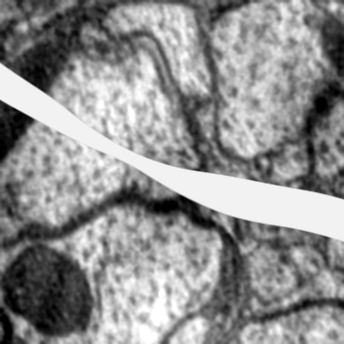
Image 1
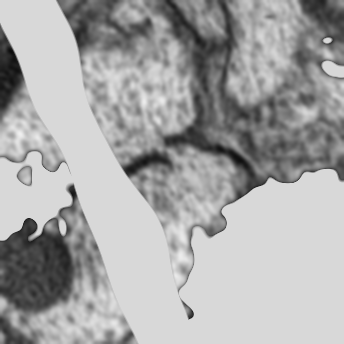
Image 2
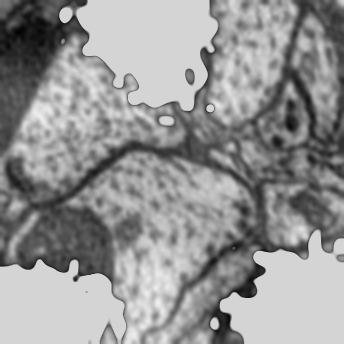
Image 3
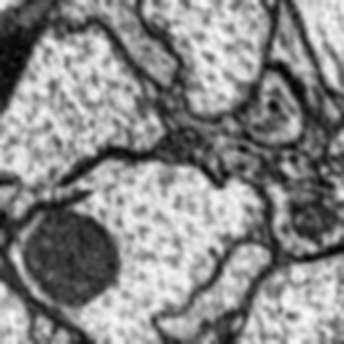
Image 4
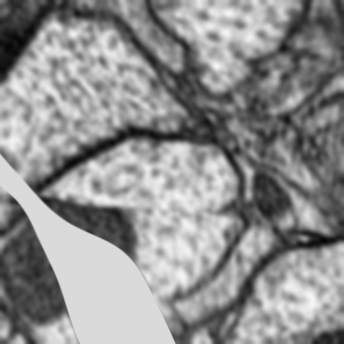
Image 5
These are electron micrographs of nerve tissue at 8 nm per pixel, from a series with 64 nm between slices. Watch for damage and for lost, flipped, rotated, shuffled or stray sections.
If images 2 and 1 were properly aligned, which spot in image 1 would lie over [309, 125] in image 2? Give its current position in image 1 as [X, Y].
[301, 177]

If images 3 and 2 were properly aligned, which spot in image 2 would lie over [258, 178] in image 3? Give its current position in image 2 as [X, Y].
[263, 157]

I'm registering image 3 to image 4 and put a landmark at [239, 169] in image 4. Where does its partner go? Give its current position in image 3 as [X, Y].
[263, 171]

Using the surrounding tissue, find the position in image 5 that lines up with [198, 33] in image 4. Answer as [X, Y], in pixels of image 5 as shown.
[200, 15]

